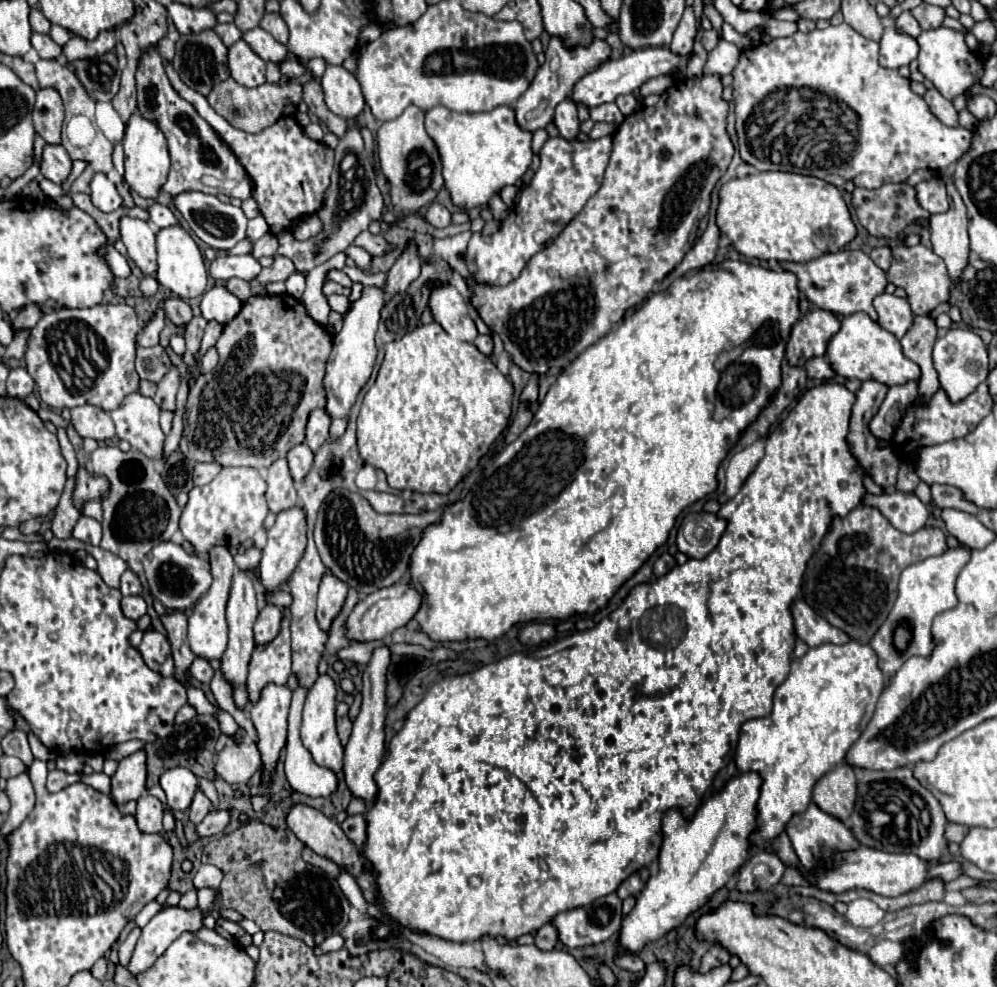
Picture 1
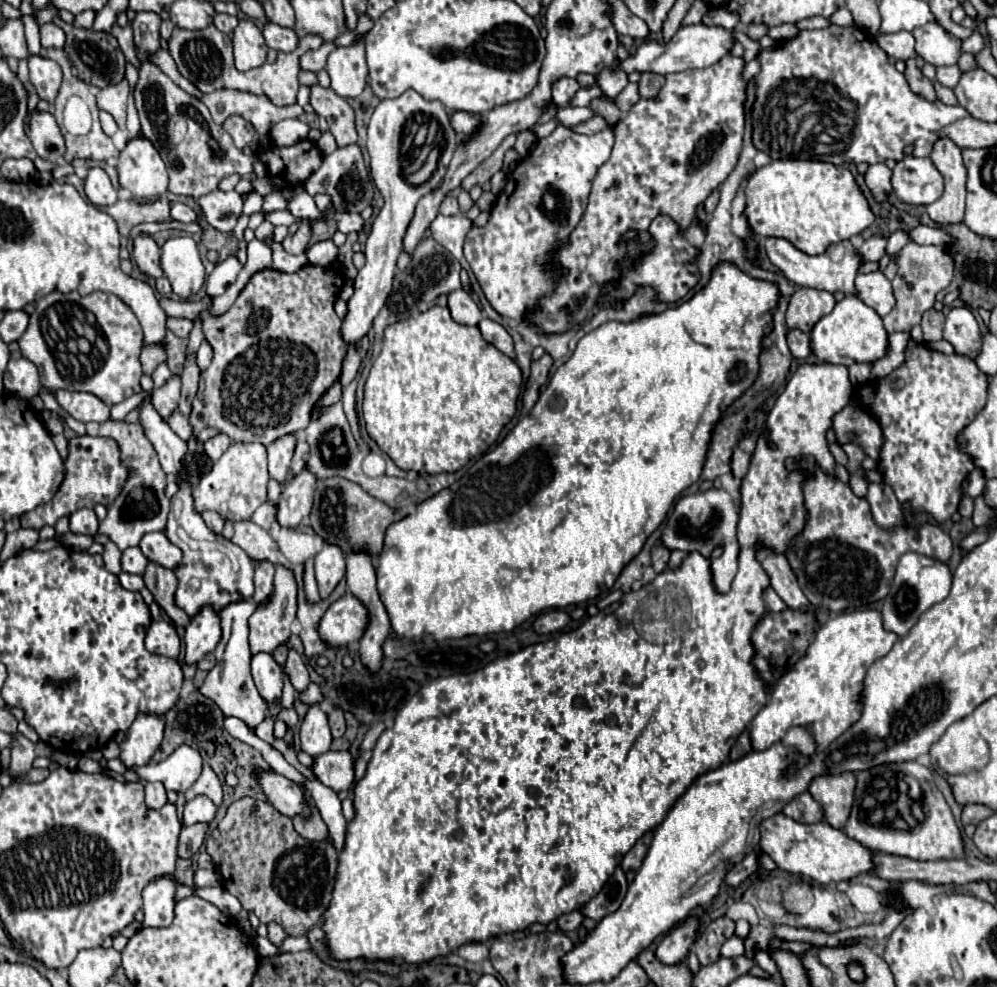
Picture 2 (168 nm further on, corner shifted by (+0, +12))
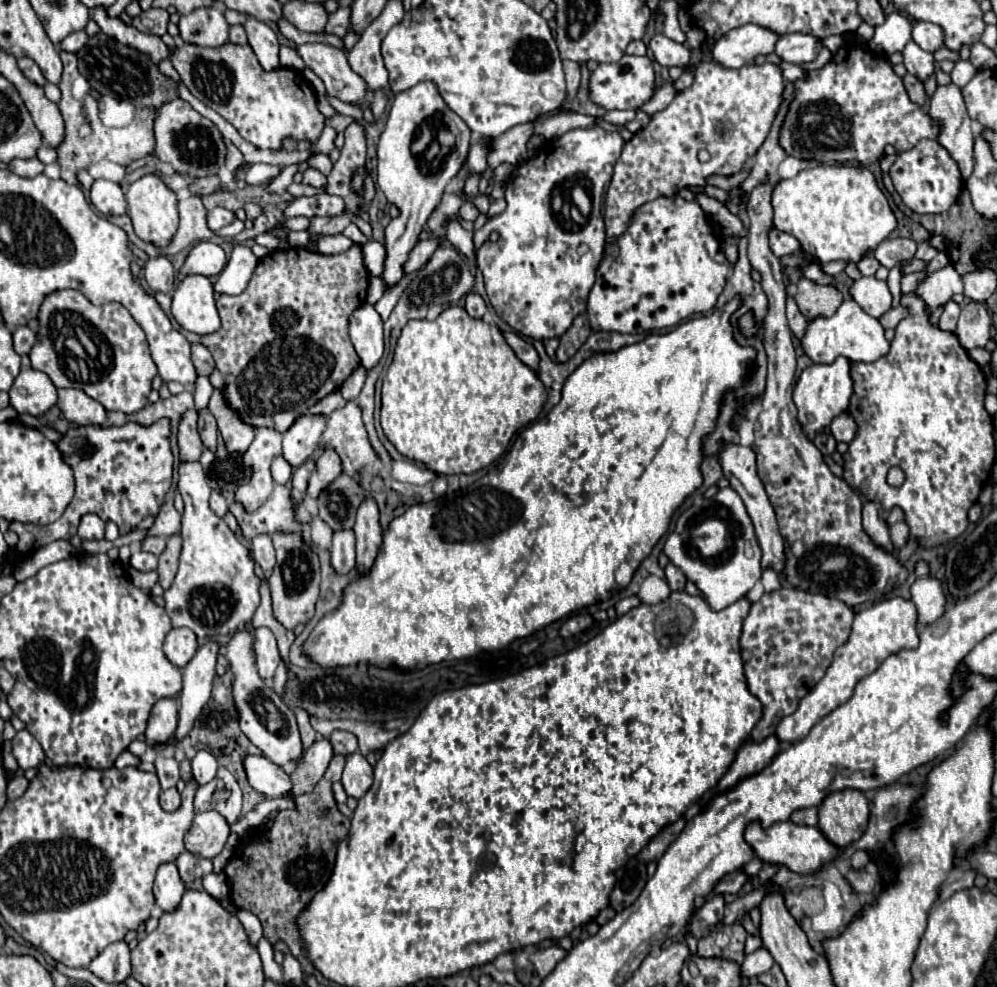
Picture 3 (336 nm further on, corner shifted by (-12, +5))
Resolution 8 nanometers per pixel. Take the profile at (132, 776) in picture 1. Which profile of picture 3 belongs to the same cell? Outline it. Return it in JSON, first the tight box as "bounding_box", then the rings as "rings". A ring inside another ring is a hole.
{"bounding_box":[146,699,178,743],"rings":[[[160,699],[150,713],[146,727],[146,743],[164,743],[174,735],[174,727],[178,725],[178,699]]]}

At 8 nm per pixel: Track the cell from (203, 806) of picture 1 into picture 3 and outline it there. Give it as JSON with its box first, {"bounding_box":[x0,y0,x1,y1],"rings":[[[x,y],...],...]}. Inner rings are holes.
{"bounding_box":[184,811,230,859],"rings":[[[206,811],[194,815],[190,831],[184,835],[186,851],[190,851],[196,857],[214,859],[226,845],[226,839],[230,835],[230,827],[222,815],[216,811]]]}

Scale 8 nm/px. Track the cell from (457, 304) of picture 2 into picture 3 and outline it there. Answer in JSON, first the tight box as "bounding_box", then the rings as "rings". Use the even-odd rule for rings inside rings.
{"bounding_box":[466,293,486,319],"rings":[[[468,293],[468,295],[466,295],[466,311],[468,311],[470,317],[482,319],[484,313],[486,313],[486,303],[484,303],[484,299],[482,299],[478,293]]]}

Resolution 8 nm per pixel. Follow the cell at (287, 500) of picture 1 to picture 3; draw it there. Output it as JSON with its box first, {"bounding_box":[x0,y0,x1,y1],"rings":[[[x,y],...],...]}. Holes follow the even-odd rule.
{"bounding_box":[282,413,328,467],"rings":[[[304,413],[284,433],[282,451],[284,451],[286,461],[292,467],[302,465],[306,459],[310,459],[318,451],[320,437],[326,429],[326,421],[328,421],[326,415]]]}

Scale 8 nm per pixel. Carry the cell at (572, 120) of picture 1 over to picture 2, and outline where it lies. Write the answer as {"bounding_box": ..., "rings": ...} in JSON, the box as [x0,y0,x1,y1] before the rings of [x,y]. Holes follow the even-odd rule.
{"bounding_box":[552,78,580,108],"rings":[[[562,78],[558,82],[552,84],[552,102],[558,108],[566,108],[570,106],[570,100],[574,98],[574,94],[578,92],[580,84],[576,82],[576,78]]]}

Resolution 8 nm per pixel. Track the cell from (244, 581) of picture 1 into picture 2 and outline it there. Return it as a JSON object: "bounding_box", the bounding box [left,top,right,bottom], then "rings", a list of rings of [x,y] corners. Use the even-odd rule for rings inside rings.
{"bounding_box":[198,600,268,730],"rings":[[[238,600],[230,602],[226,608],[220,610],[222,618],[222,640],[214,650],[216,666],[208,672],[204,684],[198,688],[200,694],[214,700],[226,716],[236,716],[254,730],[266,716],[268,708],[266,702],[258,696],[250,674],[250,650],[248,650],[248,618],[256,612],[256,604],[252,600]]]}

